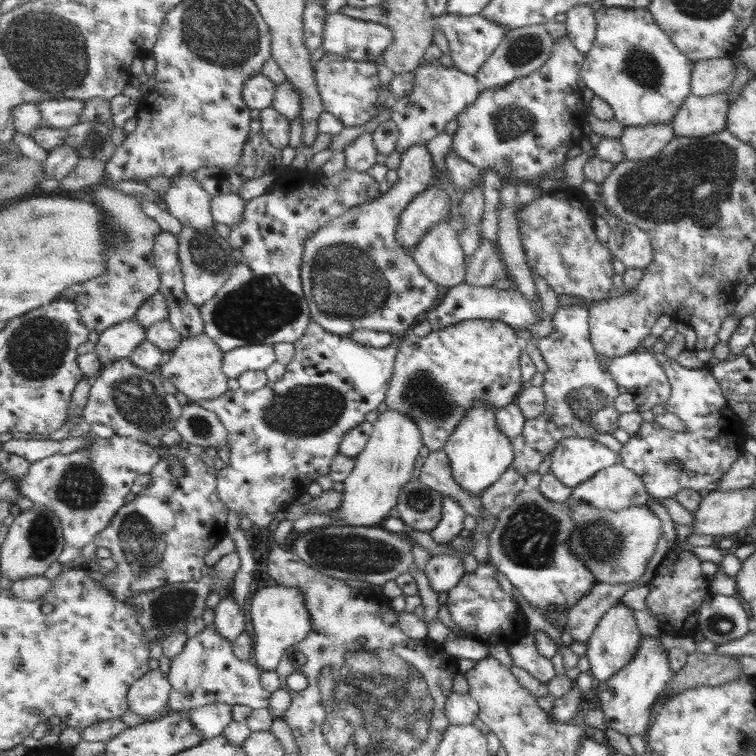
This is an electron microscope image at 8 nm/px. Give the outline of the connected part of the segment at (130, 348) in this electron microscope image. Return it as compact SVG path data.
M136 318L109 326L109 329L100 335L95 348L99 363L102 364L101 372L115 360L130 358L147 339L145 334L145 328L141 326L140 322L137 322Z

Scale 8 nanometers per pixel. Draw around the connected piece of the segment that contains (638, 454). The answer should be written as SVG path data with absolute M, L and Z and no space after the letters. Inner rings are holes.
M660 357L670 385L669 400L663 406L681 419L687 431L670 431L655 421L643 421L637 432L629 435L618 452L619 464L641 478L649 497L673 498L681 488L715 490L719 479L744 451L746 432L742 421L731 410L731 403L721 395L717 382L707 370L686 368L674 360Z

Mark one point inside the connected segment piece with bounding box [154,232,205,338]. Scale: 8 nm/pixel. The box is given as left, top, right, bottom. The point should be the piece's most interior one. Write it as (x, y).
(185, 316)

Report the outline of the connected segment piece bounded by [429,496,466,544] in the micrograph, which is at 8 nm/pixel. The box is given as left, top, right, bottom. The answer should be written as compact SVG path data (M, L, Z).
M452 496L444 497L444 517L429 534L438 544L447 544L463 532L466 510Z

